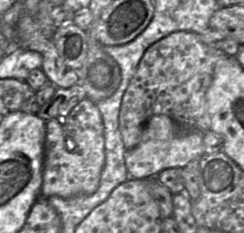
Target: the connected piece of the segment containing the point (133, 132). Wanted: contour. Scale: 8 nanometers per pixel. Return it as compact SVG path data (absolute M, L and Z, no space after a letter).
M189 31L173 32L151 44L140 59L120 106L119 130L125 149L137 146L145 123L154 115L167 115L187 129L210 130L205 95L217 63L227 57L222 50L203 43L199 34Z

